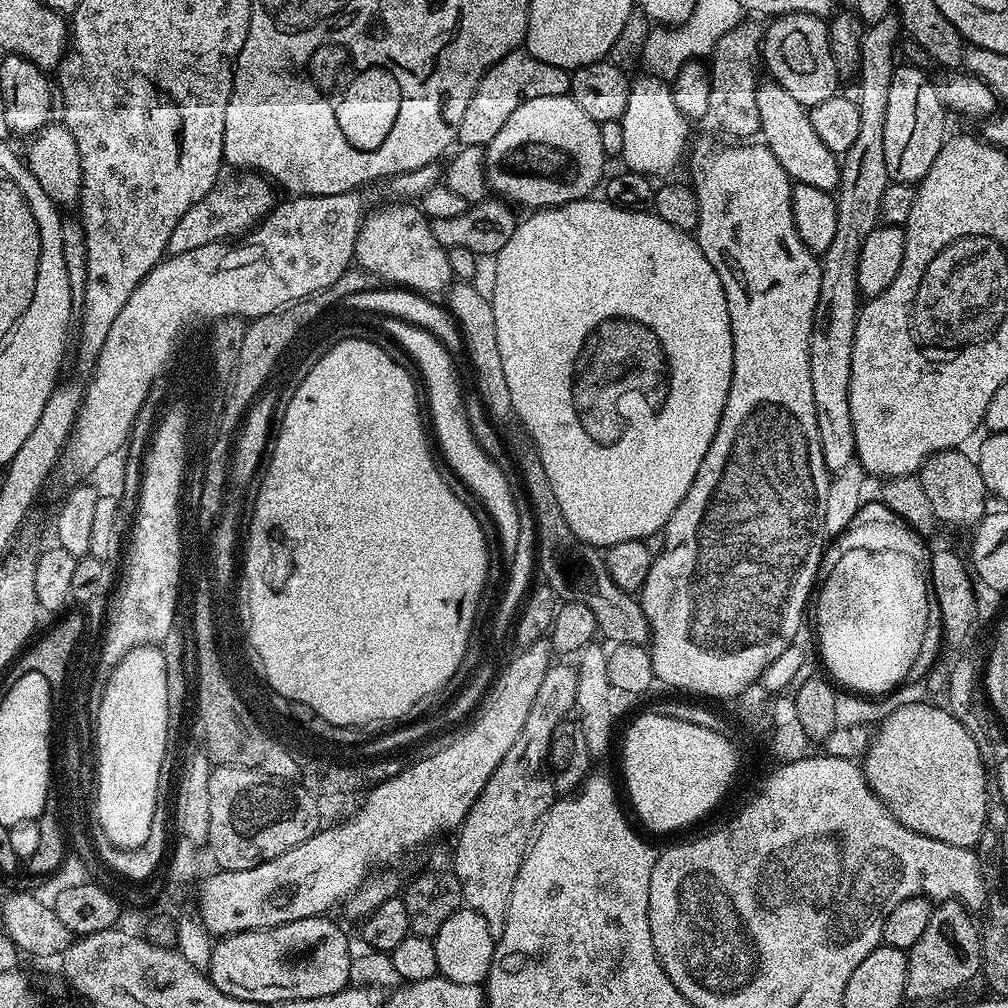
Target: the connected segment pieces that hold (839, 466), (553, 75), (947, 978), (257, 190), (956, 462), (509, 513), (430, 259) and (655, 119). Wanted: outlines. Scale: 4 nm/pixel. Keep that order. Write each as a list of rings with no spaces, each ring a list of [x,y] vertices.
[[[895,14],[867,25],[862,38],[858,73],[860,96],[855,97],[858,135],[850,145],[850,150],[842,153],[840,187],[834,192],[838,227],[834,230],[830,246],[826,246],[819,257],[818,306],[814,306],[814,322],[810,330],[810,384],[813,387],[823,462],[832,474],[842,471],[855,461],[856,443],[853,419],[850,418],[849,382],[856,315],[862,307],[858,266],[866,234],[878,226],[882,194],[886,194],[890,183],[886,170],[886,106],[890,99],[890,82],[898,67],[898,45],[901,40],[900,18]]]
[[[517,50],[506,54],[478,82],[474,94],[470,98],[470,106],[466,106],[466,114],[462,114],[458,126],[457,141],[461,145],[487,146],[502,130],[502,125],[522,102],[530,98],[550,98],[551,96],[569,95],[568,87],[572,81],[569,69],[550,66],[550,62],[542,62],[531,56],[526,50]]]
[[[942,900],[933,907],[926,931],[906,952],[908,973],[904,994],[909,1001],[940,1000],[981,975],[982,928],[972,921],[972,916],[973,913],[957,900]]]
[[[240,174],[237,180],[225,179],[217,183],[182,218],[178,218],[178,226],[174,226],[174,234],[170,234],[168,252],[171,254],[182,254],[186,250],[198,250],[198,246],[210,246],[221,242],[240,238],[243,234],[251,233],[252,229],[272,211],[274,199],[272,192],[274,188],[265,177],[259,174]]]
[[[951,448],[929,456],[920,467],[918,477],[921,486],[930,498],[933,514],[941,525],[949,524],[952,528],[971,530],[980,523],[980,519],[989,511],[990,493],[982,482],[982,474],[978,470],[975,459],[964,450]]]
[[[384,318],[379,321],[379,331],[383,335],[395,340],[417,368],[420,367],[419,379],[422,381],[422,388],[428,391],[426,396],[426,412],[430,417],[430,428],[434,433],[434,444],[439,455],[444,455],[443,463],[448,463],[447,471],[457,476],[470,491],[476,495],[475,503],[484,507],[483,515],[492,519],[492,524],[496,527],[496,536],[500,539],[500,544],[505,548],[506,553],[512,554],[518,544],[519,516],[518,507],[515,505],[514,484],[508,481],[506,473],[500,469],[501,461],[495,456],[491,456],[476,441],[475,434],[468,421],[468,408],[464,404],[464,392],[460,389],[460,380],[456,377],[456,364],[452,361],[453,353],[442,341],[425,328],[419,328],[416,324],[407,324],[404,320],[395,318]]]
[[[396,202],[400,204],[388,204],[377,212],[369,211],[365,215],[360,229],[358,230],[358,242],[356,243],[356,254],[354,257],[355,267],[362,270],[370,270],[370,274],[378,274],[385,285],[399,286],[405,290],[411,290],[421,294],[436,294],[432,292],[447,293],[454,277],[450,270],[450,258],[448,249],[443,248],[434,238],[434,230],[429,217],[412,202]]]
[[[647,74],[640,76],[630,82],[629,101],[626,102],[626,111],[620,121],[623,150],[620,158],[629,171],[657,178],[670,173],[679,162],[681,165],[690,142],[687,140],[690,122],[674,105],[672,89],[667,81]]]

